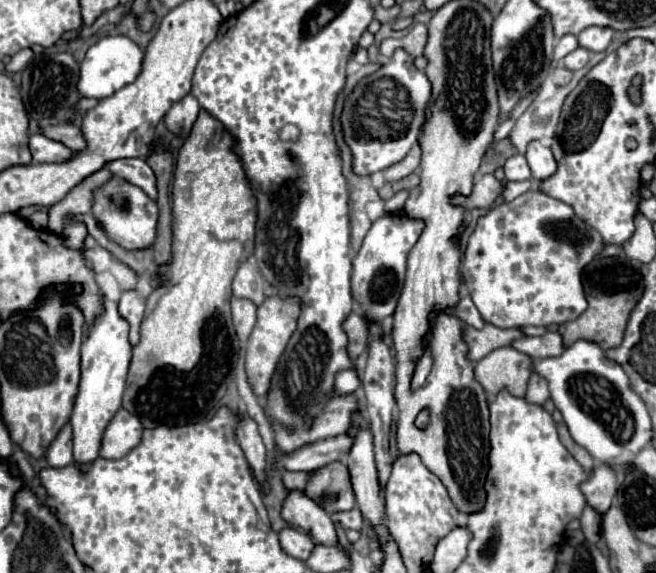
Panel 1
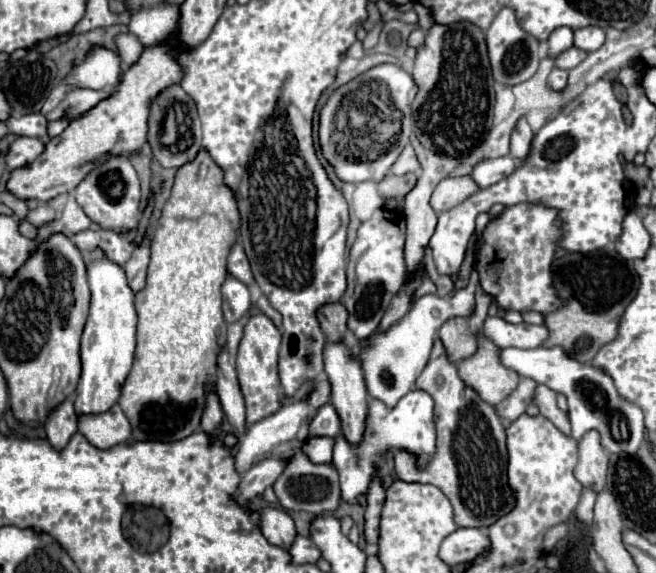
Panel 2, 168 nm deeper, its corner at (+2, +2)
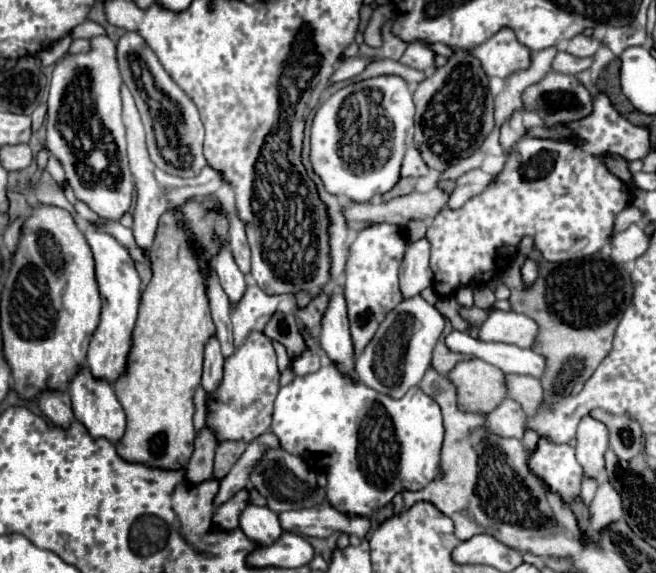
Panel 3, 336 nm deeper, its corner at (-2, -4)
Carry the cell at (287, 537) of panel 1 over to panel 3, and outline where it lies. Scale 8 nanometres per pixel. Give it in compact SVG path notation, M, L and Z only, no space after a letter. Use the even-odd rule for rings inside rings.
M255 504L245 506L239 516L239 528L249 540L257 544L273 544L283 534L277 514L265 506Z

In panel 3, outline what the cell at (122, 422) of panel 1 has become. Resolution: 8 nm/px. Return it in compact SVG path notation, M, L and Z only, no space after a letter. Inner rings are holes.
M83 364L79 368L79 372L73 376L69 388L67 388L69 396L71 396L71 406L73 406L73 414L75 418L89 430L89 434L93 438L107 438L111 442L121 440L123 432L125 432L125 416L123 416L123 408L119 404L119 400L115 400L115 392L113 386L105 380L105 378L95 378L89 370L87 364Z

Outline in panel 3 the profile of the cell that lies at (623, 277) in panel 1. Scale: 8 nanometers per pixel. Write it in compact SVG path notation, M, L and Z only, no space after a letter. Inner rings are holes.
M523 238L519 252L509 262L503 284L511 290L511 310L533 318L539 326L531 350L539 352L547 362L541 376L543 404L553 406L571 394L575 380L589 380L607 352L611 352L615 328L631 304L633 290L629 272L623 264L615 264L605 252L595 252L593 256L573 262L551 264L533 250L531 238ZM527 258L539 266L539 276L531 286L525 286L521 280L521 266Z

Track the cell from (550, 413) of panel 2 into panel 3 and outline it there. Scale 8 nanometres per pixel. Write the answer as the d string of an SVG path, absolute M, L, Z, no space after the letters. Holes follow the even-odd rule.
M505 374L505 384L507 384L507 398L519 402L525 414L533 416L541 410L539 404L543 402L543 388L539 378L523 374Z

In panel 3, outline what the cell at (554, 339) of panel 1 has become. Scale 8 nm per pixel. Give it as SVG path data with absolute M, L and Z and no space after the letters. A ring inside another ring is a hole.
M491 310L489 318L479 328L479 340L515 344L519 348L531 348L537 336L537 324L517 312Z

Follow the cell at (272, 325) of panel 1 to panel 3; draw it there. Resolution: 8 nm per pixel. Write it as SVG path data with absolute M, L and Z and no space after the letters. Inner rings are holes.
M251 332L247 336L247 340L225 360L223 366L223 378L219 382L219 386L207 394L205 402L207 402L207 428L215 434L217 442L225 442L225 440L241 440L241 442L251 442L255 438L259 438L261 434L265 434L271 426L271 414L273 414L273 402L275 396L279 392L279 370L277 370L277 358L275 358L275 350L271 340L261 334L261 332Z

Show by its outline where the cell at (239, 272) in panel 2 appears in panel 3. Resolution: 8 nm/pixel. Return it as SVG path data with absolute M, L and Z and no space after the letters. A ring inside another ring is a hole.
M231 210L227 214L227 218L229 218L229 248L235 256L239 270L243 274L247 274L251 268L251 254L249 254L249 244L245 238L245 224L241 222L241 218L237 216L235 210Z

